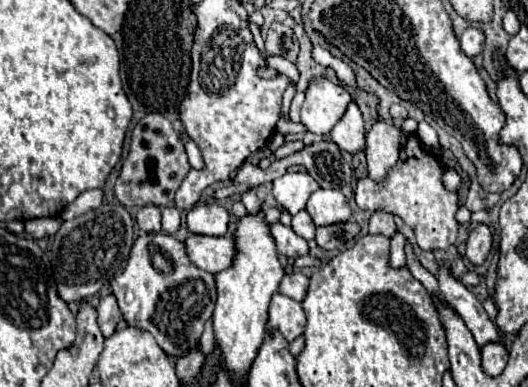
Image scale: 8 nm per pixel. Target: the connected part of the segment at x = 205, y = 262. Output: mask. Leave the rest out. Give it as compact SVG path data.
M192 234L186 242L186 250L190 260L210 272L210 274L218 274L226 268L230 268L234 264L236 258L236 246L234 246L234 238L226 238L226 236L198 236Z

